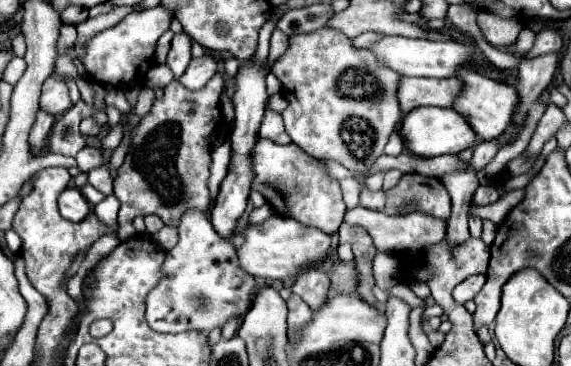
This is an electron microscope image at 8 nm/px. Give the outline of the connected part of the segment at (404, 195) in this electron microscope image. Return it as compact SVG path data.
M419 173L403 175L401 181L387 191L385 213L397 215L405 203L417 203L419 211L441 219L449 219L451 213L451 197L445 185L435 177L425 177Z

